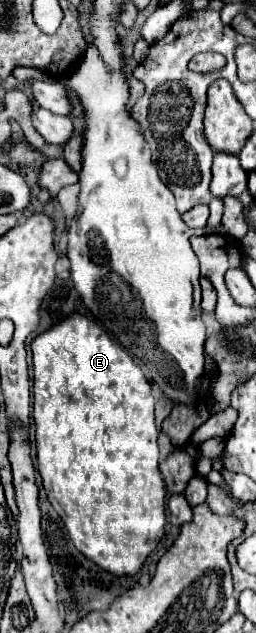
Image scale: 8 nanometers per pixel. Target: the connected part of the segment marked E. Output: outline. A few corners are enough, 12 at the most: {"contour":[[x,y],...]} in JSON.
{"contour":[[73,312],[31,342],[37,468],[77,550],[163,538],[155,400]]}

